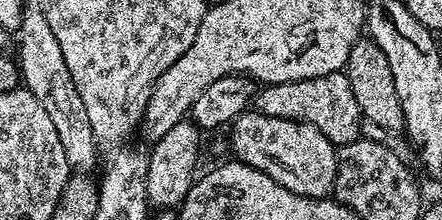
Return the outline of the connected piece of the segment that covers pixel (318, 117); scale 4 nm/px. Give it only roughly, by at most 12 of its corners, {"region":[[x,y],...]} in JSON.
{"region":[[343,72],[262,85],[255,109],[338,148],[363,134]]}

